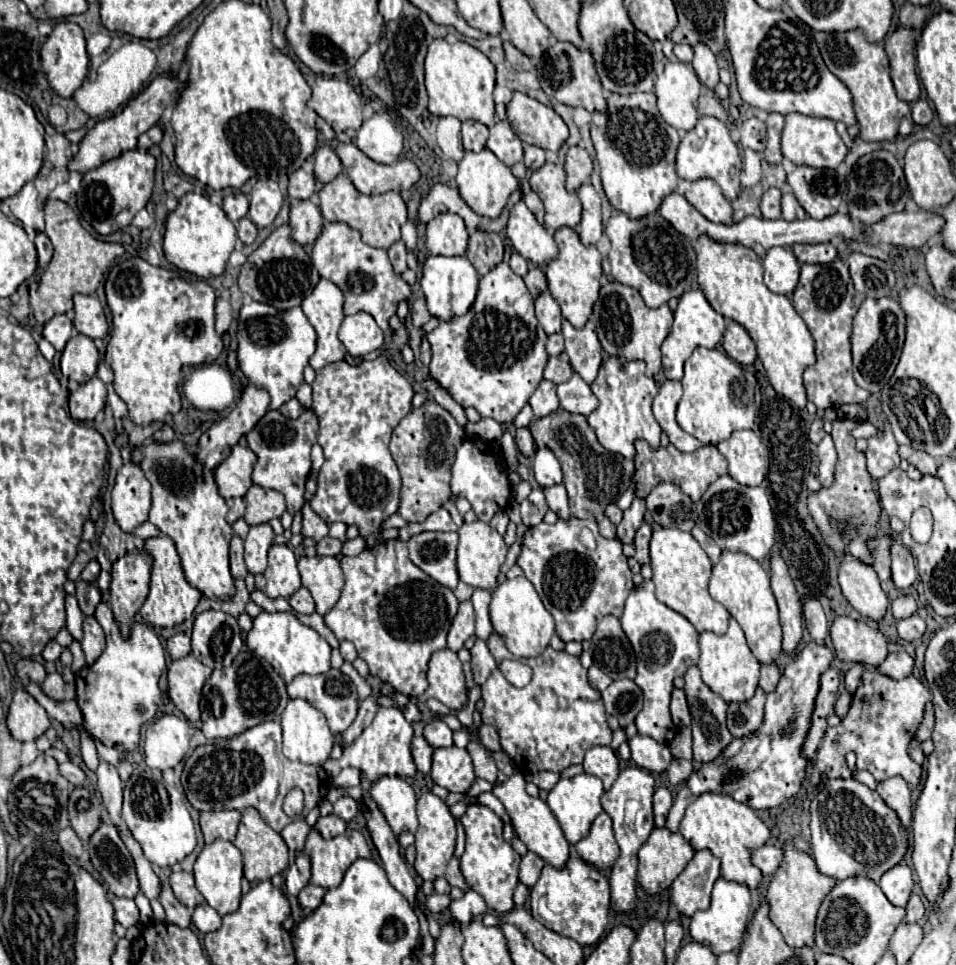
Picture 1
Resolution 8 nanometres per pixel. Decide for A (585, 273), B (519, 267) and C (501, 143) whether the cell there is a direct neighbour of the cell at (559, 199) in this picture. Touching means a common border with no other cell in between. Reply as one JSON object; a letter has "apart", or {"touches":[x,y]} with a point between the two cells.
{"A":{"touches":[563,227]},"B":"apart","C":"apart"}

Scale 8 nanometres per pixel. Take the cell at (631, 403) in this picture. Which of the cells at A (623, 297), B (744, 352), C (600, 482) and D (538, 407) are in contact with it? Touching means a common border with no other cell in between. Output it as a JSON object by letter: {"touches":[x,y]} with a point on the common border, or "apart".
{"A":{"touches":[632,359]},"B":"apart","C":{"touches":[600,442]},"D":"apart"}

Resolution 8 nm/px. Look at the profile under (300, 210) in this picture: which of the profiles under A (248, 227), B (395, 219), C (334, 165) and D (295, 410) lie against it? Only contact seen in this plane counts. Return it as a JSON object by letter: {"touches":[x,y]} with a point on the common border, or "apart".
{"A":"apart","B":{"touches":[320,210]},"C":"apart","D":"apart"}

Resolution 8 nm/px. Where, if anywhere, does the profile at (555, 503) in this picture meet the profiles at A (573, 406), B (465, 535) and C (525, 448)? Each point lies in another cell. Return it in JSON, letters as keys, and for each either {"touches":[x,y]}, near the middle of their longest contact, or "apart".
{"A":"apart","B":"apart","C":"apart"}

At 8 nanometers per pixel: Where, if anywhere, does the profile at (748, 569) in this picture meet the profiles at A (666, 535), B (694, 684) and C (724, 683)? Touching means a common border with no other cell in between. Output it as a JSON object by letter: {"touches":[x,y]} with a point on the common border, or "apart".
{"A":{"touches":[713,597]},"B":"apart","C":{"touches":[745,639]}}

